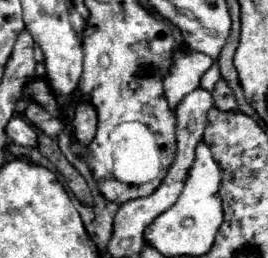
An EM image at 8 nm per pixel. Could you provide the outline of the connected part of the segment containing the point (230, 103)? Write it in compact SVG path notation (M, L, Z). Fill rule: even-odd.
M219 78L219 82L215 84L215 88L213 88L211 94L213 94L213 102L215 102L215 106L219 110L237 110L235 96L233 96L229 84L223 78Z

